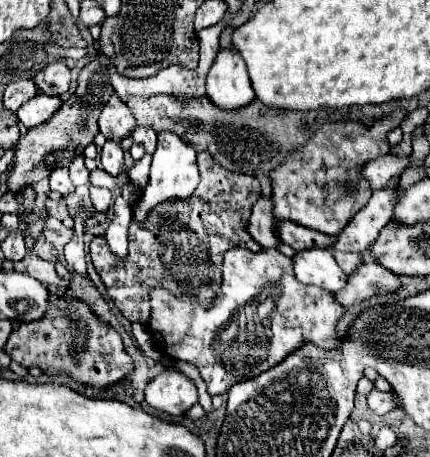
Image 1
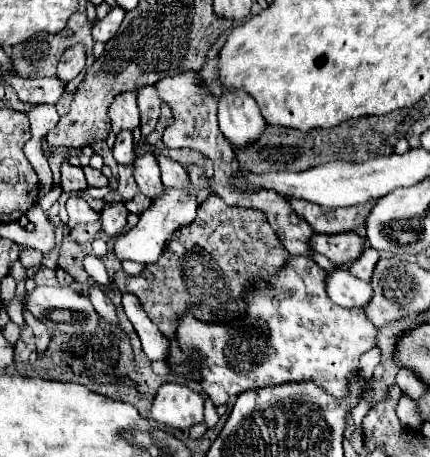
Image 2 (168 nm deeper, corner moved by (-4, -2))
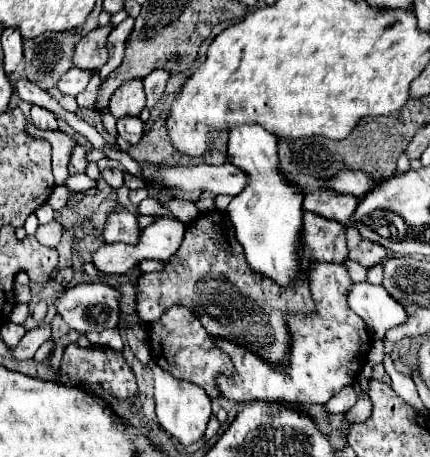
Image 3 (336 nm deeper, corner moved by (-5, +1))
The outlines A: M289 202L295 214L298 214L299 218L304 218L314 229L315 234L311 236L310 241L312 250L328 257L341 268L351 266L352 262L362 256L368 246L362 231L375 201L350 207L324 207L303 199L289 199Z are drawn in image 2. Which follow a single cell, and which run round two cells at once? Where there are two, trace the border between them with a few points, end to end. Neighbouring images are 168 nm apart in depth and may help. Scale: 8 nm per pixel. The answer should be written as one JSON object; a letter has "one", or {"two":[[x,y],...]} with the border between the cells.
{"A":{"two":[[315,233],[340,233],[347,231],[358,231],[361,233]]}}

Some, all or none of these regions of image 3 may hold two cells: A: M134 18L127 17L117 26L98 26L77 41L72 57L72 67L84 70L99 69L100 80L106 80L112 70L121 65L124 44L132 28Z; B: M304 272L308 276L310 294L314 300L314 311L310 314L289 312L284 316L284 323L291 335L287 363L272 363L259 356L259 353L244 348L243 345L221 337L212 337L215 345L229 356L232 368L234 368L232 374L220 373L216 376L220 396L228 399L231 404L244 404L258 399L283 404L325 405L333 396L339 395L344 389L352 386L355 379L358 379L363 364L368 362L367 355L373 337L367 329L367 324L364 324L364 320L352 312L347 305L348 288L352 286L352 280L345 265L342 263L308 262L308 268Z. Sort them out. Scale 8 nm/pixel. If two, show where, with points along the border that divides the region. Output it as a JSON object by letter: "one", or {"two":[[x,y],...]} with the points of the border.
{"A":{"two":[[112,27],[105,38],[107,59],[98,68]]},"B":"one"}

